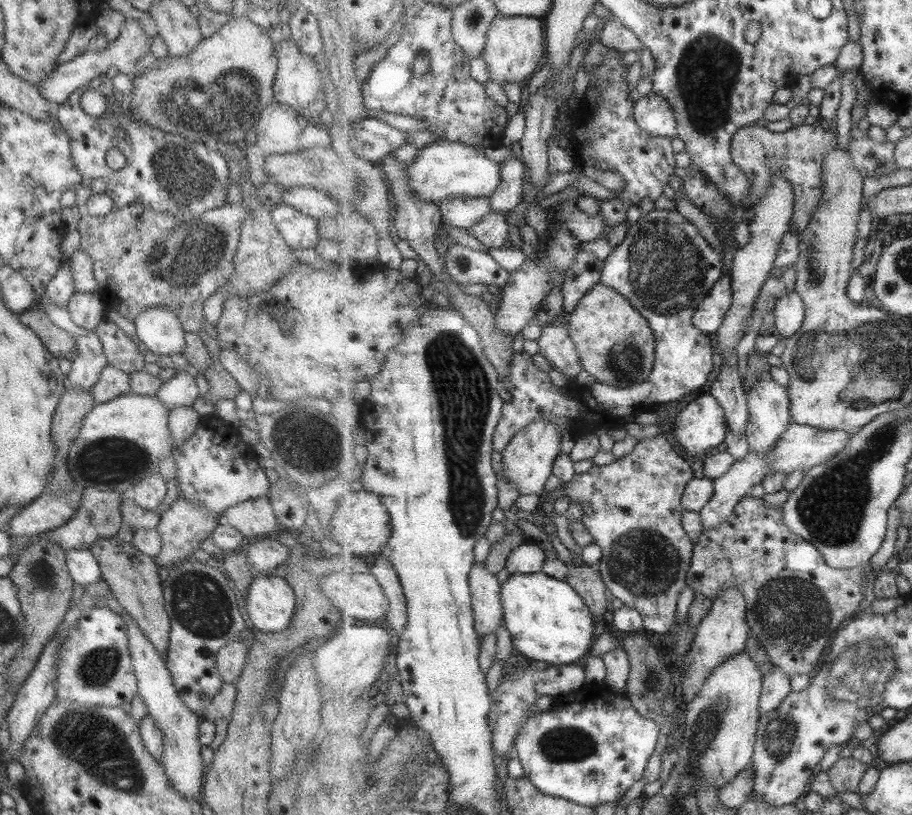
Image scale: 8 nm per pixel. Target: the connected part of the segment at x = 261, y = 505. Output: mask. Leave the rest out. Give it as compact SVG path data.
M266 496L247 499L227 508L222 513L222 520L243 537L254 539L281 528Z

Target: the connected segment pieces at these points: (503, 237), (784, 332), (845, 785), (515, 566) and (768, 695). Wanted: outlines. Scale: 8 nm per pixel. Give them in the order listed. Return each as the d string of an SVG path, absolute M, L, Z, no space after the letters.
M488 214L470 229L470 232L489 250L509 243L509 222L505 214Z
M795 291L785 293L775 307L774 326L781 336L791 338L803 326L806 306L801 295Z
M850 756L839 759L828 773L833 786L839 794L858 793L859 786L863 782L863 776L865 776L868 767L869 764Z
M528 541L511 554L506 569L510 575L536 574L543 571L546 560L546 552L541 544Z
M777 667L764 676L763 692L761 692L761 717L777 709L791 693L791 677Z

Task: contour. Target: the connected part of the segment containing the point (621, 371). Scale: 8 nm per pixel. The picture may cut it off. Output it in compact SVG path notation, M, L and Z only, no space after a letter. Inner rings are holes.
M596 284L568 316L568 328L584 369L597 382L629 387L647 382L657 363L657 334L633 304L614 288Z

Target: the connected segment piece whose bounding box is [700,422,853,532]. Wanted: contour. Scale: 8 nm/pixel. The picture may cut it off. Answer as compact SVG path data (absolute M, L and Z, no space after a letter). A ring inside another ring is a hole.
M792 422L789 424L787 432L784 432L779 440L779 444L771 452L767 452L767 454L749 452L743 460L736 460L725 476L714 480L715 494L711 502L700 511L704 531L709 532L711 529L717 529L731 518L741 499L749 495L751 488L755 484L761 484L765 477L769 477L775 471L787 474L791 474L795 470L807 472L819 464L825 464L835 458L841 450L845 450L845 446L849 444L852 436L853 434L845 430L823 430Z

